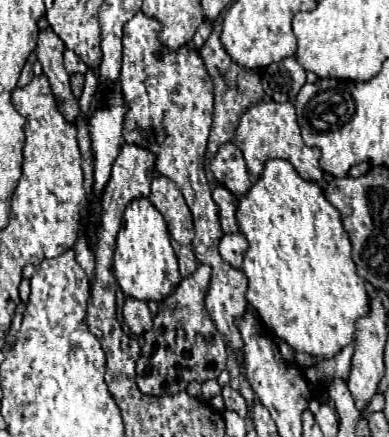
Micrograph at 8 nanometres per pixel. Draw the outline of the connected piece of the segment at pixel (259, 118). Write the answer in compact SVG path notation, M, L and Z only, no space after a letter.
M261 100L259 104L253 104L239 120L239 126L235 130L233 144L243 152L243 158L247 162L247 168L253 176L259 176L263 170L265 160L269 158L283 158L293 164L293 168L299 172L301 178L319 182L323 178L323 170L319 168L319 156L321 152L317 148L305 146L301 140L301 130L295 118L295 106L291 102L275 102L275 100Z

